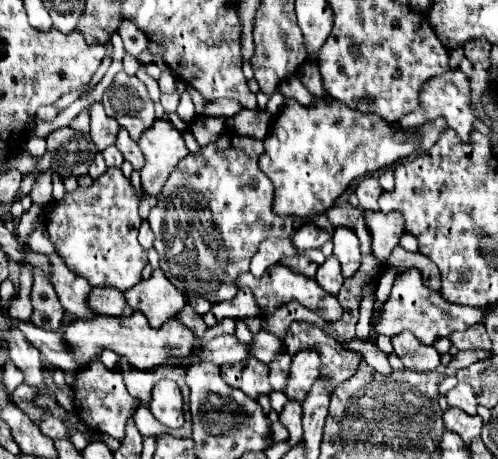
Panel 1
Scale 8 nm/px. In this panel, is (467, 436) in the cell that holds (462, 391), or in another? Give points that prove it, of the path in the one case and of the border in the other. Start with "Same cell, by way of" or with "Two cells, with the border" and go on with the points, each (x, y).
Two cells, with the border (450, 407), (460, 408), (461, 411), (466, 412), (466, 414), (469, 414), (470, 416), (477, 415)

